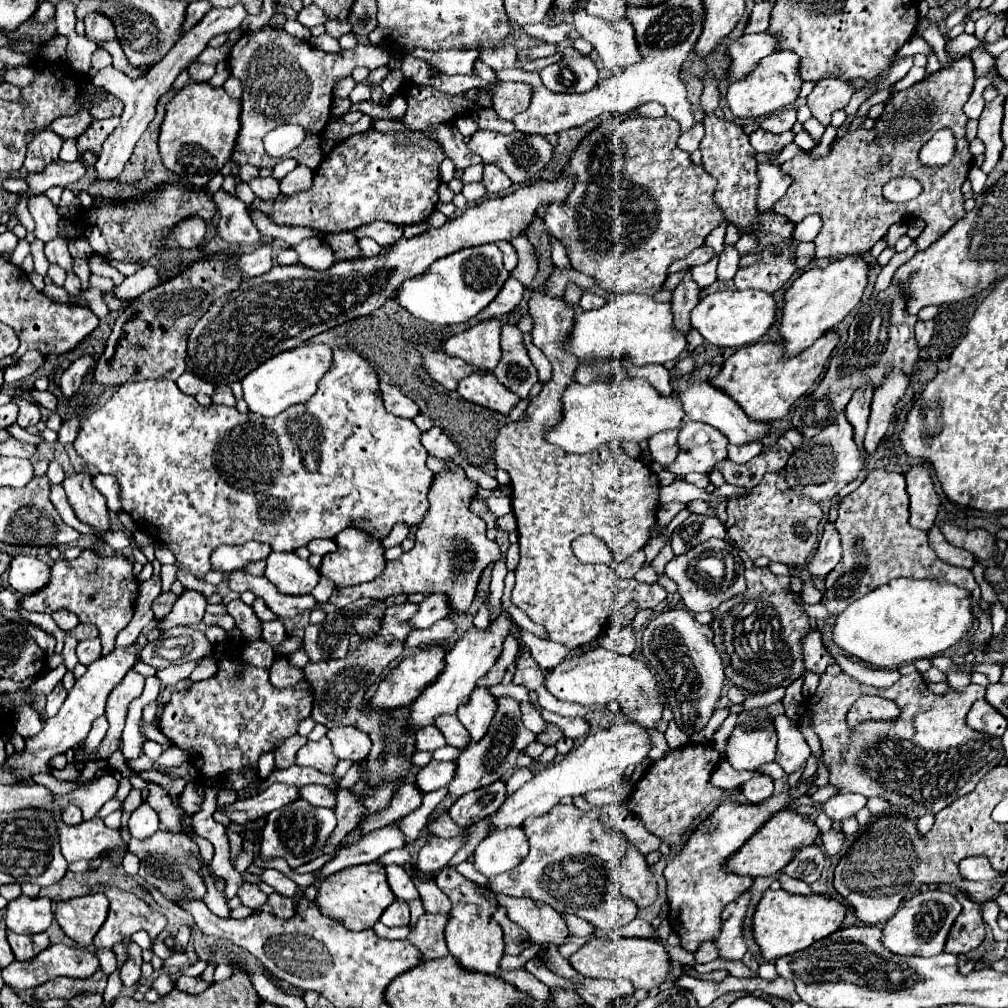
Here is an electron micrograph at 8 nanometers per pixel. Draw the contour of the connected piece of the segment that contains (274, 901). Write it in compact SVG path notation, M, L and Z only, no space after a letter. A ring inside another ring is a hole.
M274 892L268 896L267 904L275 912L275 916L283 919L289 919L295 915L296 901L289 897L283 897Z

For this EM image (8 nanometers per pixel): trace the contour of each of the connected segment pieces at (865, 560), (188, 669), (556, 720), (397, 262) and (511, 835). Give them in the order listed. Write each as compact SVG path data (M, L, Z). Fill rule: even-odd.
M873 469L859 489L843 497L835 525L843 535L843 557L827 575L825 595L821 601L833 617L847 609L847 605L855 599L879 585L889 583L895 577L947 581L969 591L979 591L971 569L943 563L929 547L927 533L909 523L909 497L903 473Z
M205 657L201 659L195 659L181 666L170 665L169 667L163 668L156 673L156 677L161 680L165 685L176 684L180 680L189 677L191 672L203 661Z
M541 709L539 713L543 715L543 719L545 719L547 723L553 723L553 725L561 727L563 733L565 733L565 737L569 737L569 739L583 737L583 735L587 735L587 731L589 731L589 725L587 725L587 721L585 721L583 717L565 719L565 717L559 717L559 715L555 715L555 713L551 713L551 711L545 711L545 709Z
M569 177L521 187L503 199L487 199L481 205L465 209L461 217L447 221L439 229L429 229L411 239L401 237L395 245L383 247L375 257L339 261L323 273L303 265L273 265L271 271L243 281L235 291L219 297L197 321L189 335L187 369L209 383L231 385L241 381L247 373L251 373L251 369L257 369L275 353L293 349L339 323L373 313L395 295L395 289L399 289L403 281L425 273L433 261L465 247L513 241L531 225L533 217L543 209L543 205L551 201L563 201L571 187L573 185ZM215 369L219 373L217 379L213 375Z
M523 829L493 831L487 835L473 853L473 865L485 877L497 877L499 873L511 871L529 853L529 841Z

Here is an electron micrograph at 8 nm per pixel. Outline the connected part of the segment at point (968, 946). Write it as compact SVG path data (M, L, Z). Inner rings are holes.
M961 893L959 897L963 911L955 919L955 925L951 927L951 933L947 937L947 945L943 947L945 953L955 955L975 951L985 941L985 921L981 917L981 905L971 901L967 893Z

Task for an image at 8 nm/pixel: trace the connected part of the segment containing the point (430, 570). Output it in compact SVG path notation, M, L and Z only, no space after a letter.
M453 461L445 463L447 471L437 473L429 489L429 511L415 533L415 547L403 553L399 559L387 561L381 577L373 579L371 583L335 589L329 599L331 605L345 607L361 597L387 599L399 593L423 593L425 597L443 593L449 599L449 609L453 615L461 615L471 607L483 569L501 557L501 549L495 541L487 539L485 521L469 511L479 485L469 479L467 473Z

